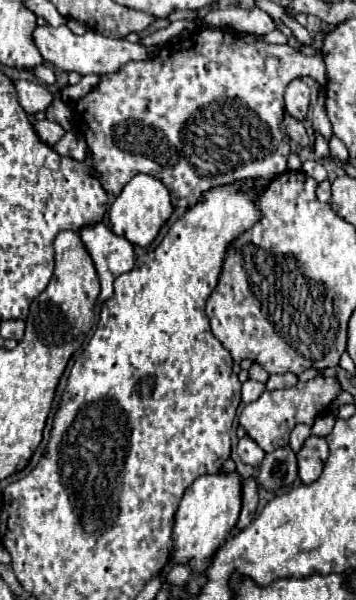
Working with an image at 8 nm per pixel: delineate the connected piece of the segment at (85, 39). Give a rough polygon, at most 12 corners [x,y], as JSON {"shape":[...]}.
{"shape":[[66,25],[36,27],[40,55],[59,72],[106,75],[152,47]]}

